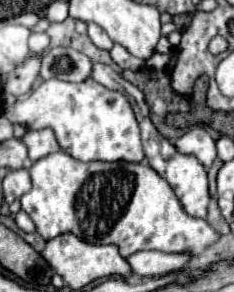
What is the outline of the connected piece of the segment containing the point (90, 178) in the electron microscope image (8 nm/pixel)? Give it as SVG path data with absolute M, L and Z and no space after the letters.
M54 152L30 168L32 190L22 196L22 210L36 224L36 232L44 240L52 240L58 234L74 234L90 244L114 244L120 248L122 256L132 256L140 250L160 250L160 252L188 252L200 256L208 246L218 240L218 232L202 218L188 216L174 196L172 188L164 178L158 176L154 168L146 162L80 162L66 152Z

